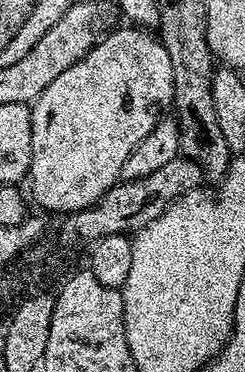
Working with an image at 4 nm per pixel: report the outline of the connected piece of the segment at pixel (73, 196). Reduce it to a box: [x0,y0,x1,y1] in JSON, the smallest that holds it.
[27,27,173,215]

